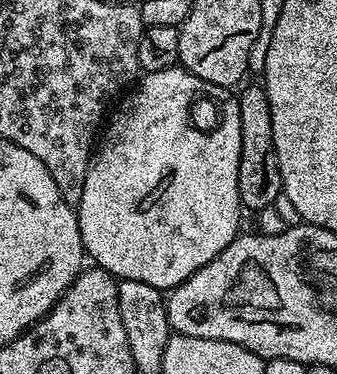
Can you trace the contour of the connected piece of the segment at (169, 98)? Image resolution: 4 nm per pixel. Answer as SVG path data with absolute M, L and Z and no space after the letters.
M178 66L158 72L144 73L136 81L135 87L126 91L120 97L120 100L116 107L112 109L107 120L107 127L92 153L87 178L83 182L83 198L75 206L77 221L79 222L79 234L83 238L86 257L96 267L102 268L104 272L111 273L117 280L147 282L147 286L172 290L178 288L187 278L191 278L191 274L195 274L203 266L207 266L207 262L214 260L239 235L237 227L241 224L243 209L239 198L241 127L239 126L237 96L230 89L220 88L211 82L203 82L203 78L199 78L195 74L191 74L186 68Z

